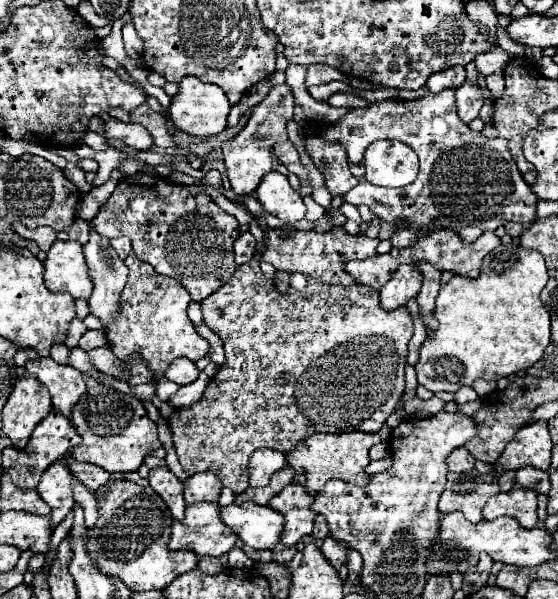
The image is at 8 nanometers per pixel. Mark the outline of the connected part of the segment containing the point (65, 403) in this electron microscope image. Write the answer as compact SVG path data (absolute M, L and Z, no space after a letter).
M52 358L28 360L24 366L32 376L36 376L50 392L52 406L70 416L70 408L86 394L84 374L68 364L56 364Z

